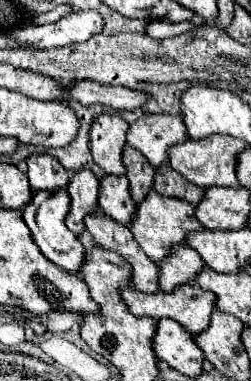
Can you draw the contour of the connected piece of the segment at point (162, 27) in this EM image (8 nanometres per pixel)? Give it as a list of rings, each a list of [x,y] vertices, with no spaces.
[[[154,20],[154,22],[148,22],[146,26],[146,34],[150,38],[156,38],[156,40],[166,40],[166,38],[172,38],[172,36],[178,36],[178,34],[184,34],[192,28],[192,22],[182,22],[182,24],[172,24],[172,22],[162,22],[162,20]]]

